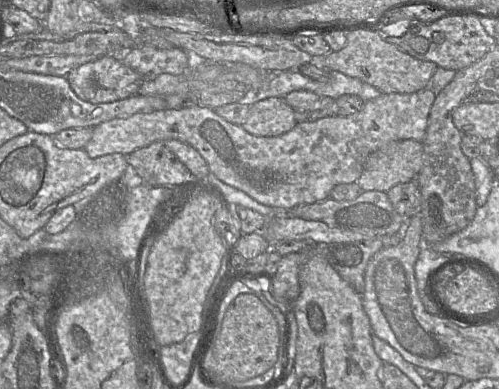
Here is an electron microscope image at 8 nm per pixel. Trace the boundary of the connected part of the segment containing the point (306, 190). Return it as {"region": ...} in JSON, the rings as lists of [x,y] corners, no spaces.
{"region":[[[430,87],[409,94],[382,93],[378,98],[365,101],[363,108],[353,115],[299,122],[289,132],[276,137],[251,135],[242,126],[228,122],[214,109],[202,105],[136,113],[93,127],[92,137],[84,150],[91,158],[112,153],[129,155],[156,141],[179,140],[194,147],[206,160],[210,172],[222,182],[245,192],[263,205],[273,207],[275,211],[287,211],[301,204],[323,202],[330,198],[335,186],[356,182],[363,172],[368,156],[386,144],[407,139],[422,142],[426,136],[429,114],[435,98],[436,92]]]}

